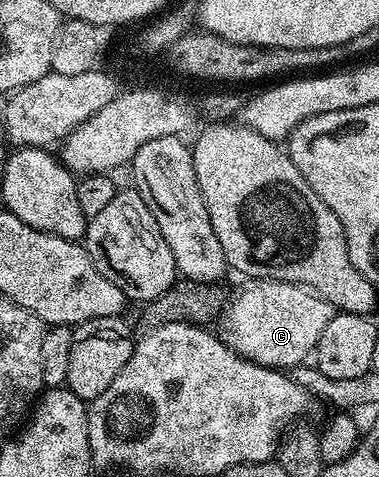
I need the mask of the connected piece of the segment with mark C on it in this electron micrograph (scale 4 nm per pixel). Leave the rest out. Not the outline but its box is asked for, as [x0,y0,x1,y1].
[217,279,336,370]

